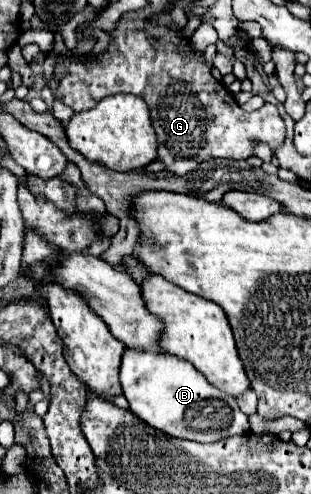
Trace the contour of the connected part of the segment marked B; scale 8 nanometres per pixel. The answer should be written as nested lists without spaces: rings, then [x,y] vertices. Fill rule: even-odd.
[[[124,350],[120,382],[132,414],[168,436],[194,442],[218,442],[234,434],[250,432],[248,416],[238,408],[236,398],[212,386],[190,362],[178,356]]]

